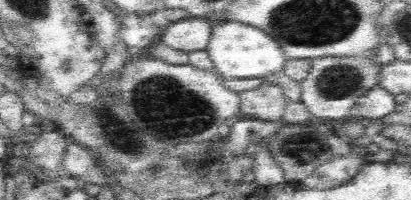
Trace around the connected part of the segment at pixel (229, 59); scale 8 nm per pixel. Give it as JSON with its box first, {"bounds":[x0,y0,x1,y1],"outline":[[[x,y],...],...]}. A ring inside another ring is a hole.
{"bounds":[207,20,289,78],"outline":[[[233,20],[213,26],[207,52],[215,64],[215,72],[223,78],[263,78],[269,76],[269,72],[281,72],[289,60],[285,58],[281,46],[265,32]]]}

